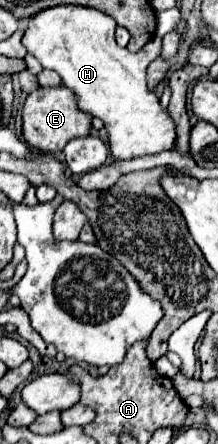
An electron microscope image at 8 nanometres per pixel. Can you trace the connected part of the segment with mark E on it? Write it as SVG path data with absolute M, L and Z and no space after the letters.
M49 86L33 90L23 106L23 138L29 146L41 152L61 152L63 146L79 136L87 136L91 130L91 116L79 112L75 106L75 94L65 86Z

